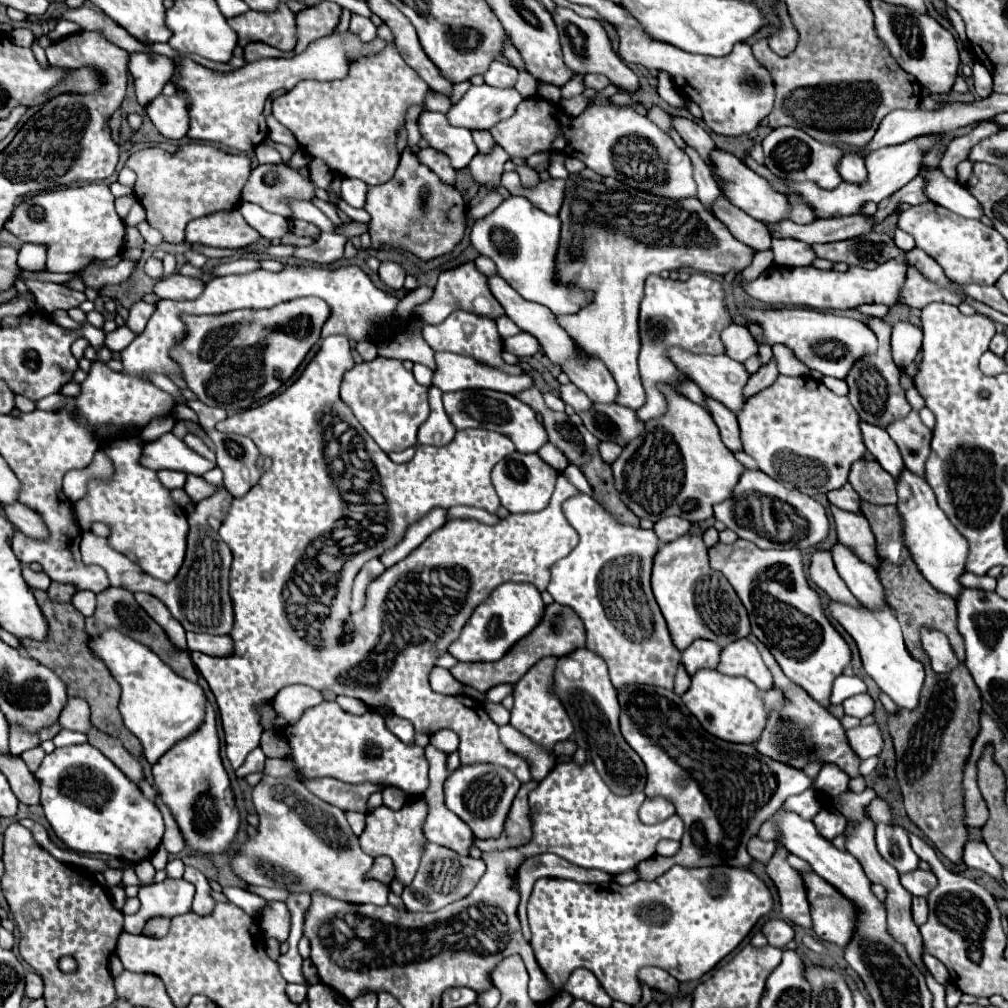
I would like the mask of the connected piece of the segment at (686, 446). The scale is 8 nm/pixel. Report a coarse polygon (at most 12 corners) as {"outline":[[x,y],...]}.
{"outline":[[661,386],[667,414],[613,462],[657,522],[713,516],[745,466],[711,414]]}

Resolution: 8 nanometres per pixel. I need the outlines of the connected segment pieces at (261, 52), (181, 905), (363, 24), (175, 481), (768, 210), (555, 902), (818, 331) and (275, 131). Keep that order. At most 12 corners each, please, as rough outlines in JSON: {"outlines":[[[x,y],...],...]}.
{"outlines":[[[251,42],[243,48],[243,60],[285,56],[265,42]],[[167,878],[139,888],[141,908],[125,916],[139,934],[151,918],[191,910],[195,886]],[[351,14],[351,32],[361,40],[371,40],[377,34],[369,18]],[[159,470],[157,478],[165,488],[183,488],[185,474]],[[713,152],[723,196],[763,224],[789,220],[791,204],[733,154]],[[749,868],[649,884],[539,878],[531,948],[631,1004],[643,966],[699,980],[767,916]],[[809,308],[745,310],[767,344],[847,378],[877,352],[861,320]],[[273,116],[267,118],[269,138],[299,151],[295,136]]]}

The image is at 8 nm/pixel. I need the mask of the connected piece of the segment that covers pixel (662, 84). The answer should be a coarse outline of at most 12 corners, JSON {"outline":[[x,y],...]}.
{"outline":[[659,70],[657,92],[669,106],[685,106],[671,76]]}

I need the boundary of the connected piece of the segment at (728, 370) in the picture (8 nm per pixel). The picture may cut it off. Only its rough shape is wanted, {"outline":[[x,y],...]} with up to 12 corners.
{"outline":[[671,348],[669,356],[733,414],[749,372],[737,360]]}

